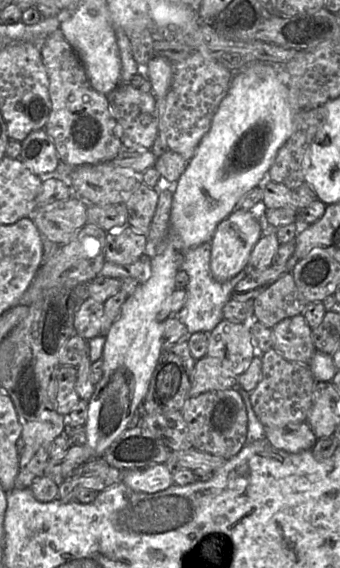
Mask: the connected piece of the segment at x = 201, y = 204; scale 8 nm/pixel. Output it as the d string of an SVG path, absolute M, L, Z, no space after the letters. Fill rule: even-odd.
M257 64L245 71L233 72L228 93L213 116L210 129L174 184L169 235L151 258L151 275L127 297L120 315L104 334L102 377L95 384L93 395L88 401L88 416L84 424L86 445L95 452L97 458L101 458L104 451L129 428L134 413L146 396L151 376L162 352L164 322L158 320L158 314L165 300L176 289L175 276L180 269L180 252L211 241L217 225L237 208L242 196L267 179L267 173L279 149L293 132L294 118L298 110L295 95L282 80L281 66Z

